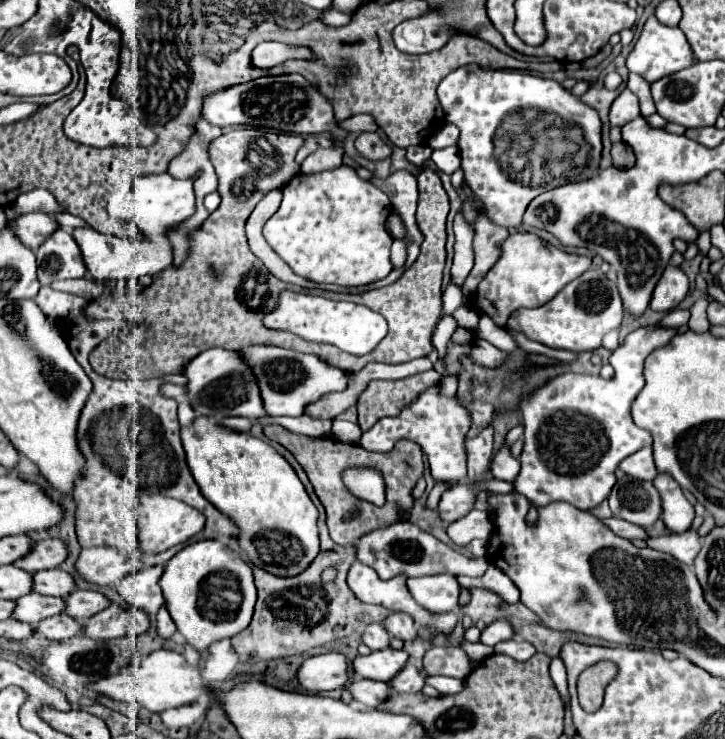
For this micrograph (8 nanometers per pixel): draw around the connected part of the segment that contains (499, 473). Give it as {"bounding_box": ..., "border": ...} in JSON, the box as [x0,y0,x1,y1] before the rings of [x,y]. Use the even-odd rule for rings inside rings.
{"bounding_box":[489,446,519,482],"border":[[[503,446],[499,450],[499,454],[493,458],[489,474],[497,480],[505,480],[505,482],[515,482],[515,478],[519,476],[519,460],[511,456],[509,448]]]}

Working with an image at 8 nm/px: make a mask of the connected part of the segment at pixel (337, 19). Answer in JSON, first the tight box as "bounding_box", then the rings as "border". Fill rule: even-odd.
{"bounding_box":[321,8,351,26],"border":[[[329,8],[329,10],[325,10],[325,14],[323,14],[321,20],[325,24],[329,24],[329,26],[343,26],[343,24],[347,24],[351,20],[351,14],[341,14],[341,12]]]}

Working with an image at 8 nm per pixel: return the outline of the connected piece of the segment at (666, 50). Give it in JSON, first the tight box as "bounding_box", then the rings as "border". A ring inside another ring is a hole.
{"bounding_box":[627,16,697,84],"border":[[[651,16],[645,22],[635,48],[629,54],[629,58],[627,58],[629,72],[639,74],[649,84],[655,82],[655,80],[659,80],[659,78],[663,78],[663,76],[675,74],[675,72],[679,72],[679,70],[683,70],[687,66],[693,66],[693,64],[697,64],[697,58],[691,52],[691,46],[689,46],[687,38],[685,38],[685,34],[679,28],[667,28],[667,26],[663,26],[655,16]]]}

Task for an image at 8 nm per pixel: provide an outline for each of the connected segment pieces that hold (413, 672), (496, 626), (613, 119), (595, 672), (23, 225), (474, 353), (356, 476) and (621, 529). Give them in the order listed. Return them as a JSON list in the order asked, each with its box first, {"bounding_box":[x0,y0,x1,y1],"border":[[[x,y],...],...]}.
[{"bounding_box":[389,664,425,694],"border":[[[407,664],[395,678],[391,678],[391,682],[389,682],[389,688],[393,690],[393,692],[401,692],[401,694],[417,694],[417,692],[421,692],[421,688],[423,688],[425,684],[423,684],[423,674],[415,668],[415,666],[411,666],[411,664]]]},{"bounding_box":[481,620,513,646],"border":[[[495,620],[481,632],[481,644],[495,646],[501,640],[509,640],[513,636],[509,620]]]},{"bounding_box":[609,90,639,126],"border":[[[623,90],[613,106],[611,106],[611,112],[609,112],[609,122],[611,126],[625,126],[627,122],[631,122],[633,118],[639,116],[639,102],[637,102],[637,96],[631,92],[631,90]]]},{"bounding_box":[579,662,605,712],"border":[[[597,662],[579,676],[579,702],[583,710],[595,712],[603,704],[603,690],[605,690],[605,664]]]},{"bounding_box":[11,212,59,250],"border":[[[43,212],[21,214],[19,218],[15,218],[15,222],[11,222],[13,234],[21,240],[23,246],[31,250],[37,250],[37,246],[47,238],[47,234],[51,234],[51,230],[57,230],[57,228],[59,224]]]},{"bounding_box":[471,338,505,368],"border":[[[477,338],[473,342],[473,348],[471,348],[471,358],[481,364],[481,366],[489,366],[489,368],[495,368],[501,364],[501,360],[505,358],[505,352],[497,350],[493,344],[489,344],[487,340],[481,340]]]},{"bounding_box":[343,466,385,506],"border":[[[351,466],[343,470],[343,484],[351,494],[359,500],[367,500],[375,506],[383,506],[385,502],[385,482],[379,470],[367,466]]]},{"bounding_box":[603,518,649,540],"border":[[[607,518],[603,520],[615,534],[623,536],[623,538],[629,538],[629,540],[635,540],[635,538],[641,538],[641,540],[649,540],[649,534],[641,528],[641,526],[635,526],[631,522],[623,522],[619,518]]]}]

